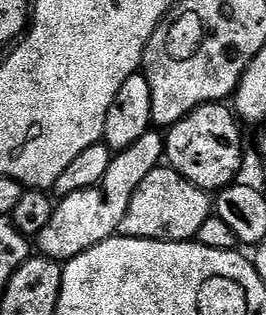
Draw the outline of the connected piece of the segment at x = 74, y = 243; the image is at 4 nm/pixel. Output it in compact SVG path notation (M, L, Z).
M150 131L143 135L143 139L135 139L131 147L120 150L114 156L111 167L107 167L107 175L99 185L75 191L75 195L60 198L53 206L51 223L43 227L43 231L35 238L37 245L44 256L52 261L62 263L83 255L91 247L103 243L120 230L123 215L127 215L127 207L131 207L131 195L162 164L165 156L165 139L160 132Z

